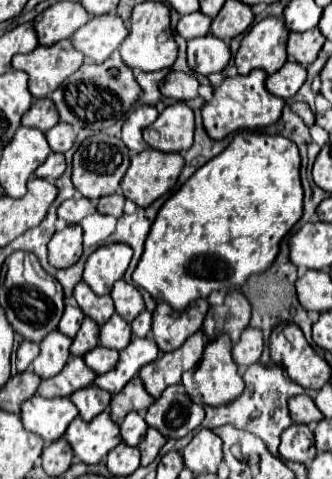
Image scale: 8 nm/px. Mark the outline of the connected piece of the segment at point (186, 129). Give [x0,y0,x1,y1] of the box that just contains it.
[143,103,193,151]

